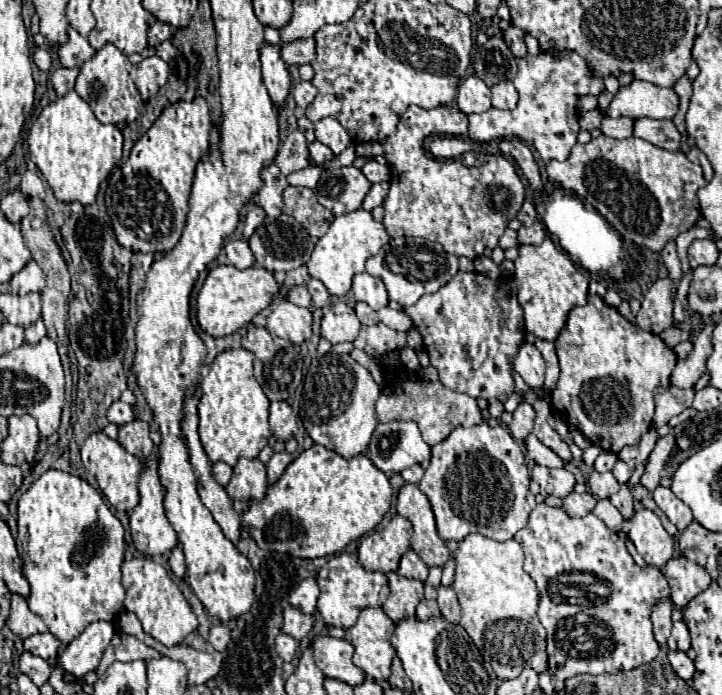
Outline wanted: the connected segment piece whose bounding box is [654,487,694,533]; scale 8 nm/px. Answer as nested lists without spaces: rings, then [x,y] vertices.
[[[658,487],[654,491],[654,501],[668,515],[668,519],[678,527],[680,533],[692,523],[694,517],[690,507],[684,501],[680,501],[668,487]]]

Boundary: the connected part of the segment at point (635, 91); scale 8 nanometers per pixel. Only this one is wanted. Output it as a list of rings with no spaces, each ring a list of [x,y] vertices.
[[[632,81],[628,87],[620,87],[612,103],[604,111],[610,117],[652,117],[652,119],[672,119],[678,111],[678,95],[674,89],[658,89],[646,81]]]

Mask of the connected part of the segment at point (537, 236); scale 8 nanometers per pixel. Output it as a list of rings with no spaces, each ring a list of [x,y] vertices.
[[[536,221],[532,227],[520,227],[518,229],[518,243],[528,243],[528,245],[540,245],[546,237],[544,225],[540,221]]]

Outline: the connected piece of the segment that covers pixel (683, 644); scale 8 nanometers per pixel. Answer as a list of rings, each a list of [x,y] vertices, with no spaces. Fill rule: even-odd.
[[[676,621],[672,627],[672,635],[668,639],[668,647],[670,649],[682,649],[688,651],[690,649],[690,633],[684,621]]]

